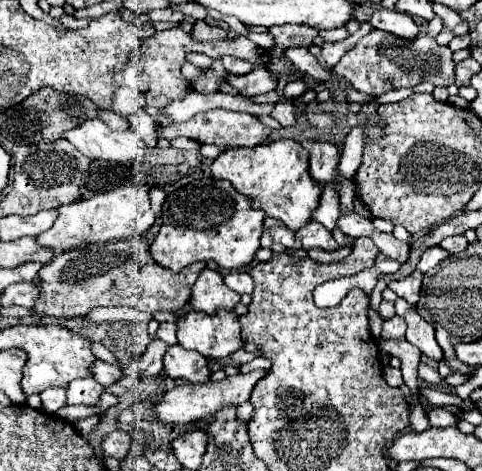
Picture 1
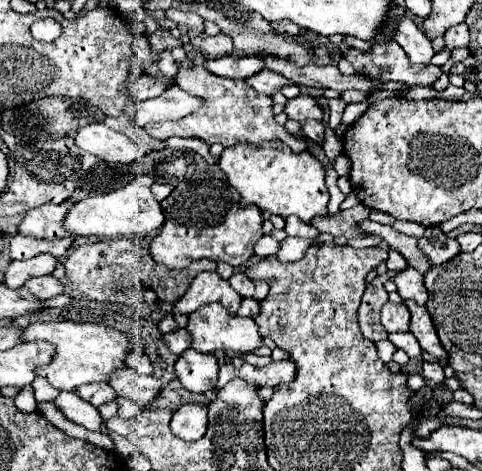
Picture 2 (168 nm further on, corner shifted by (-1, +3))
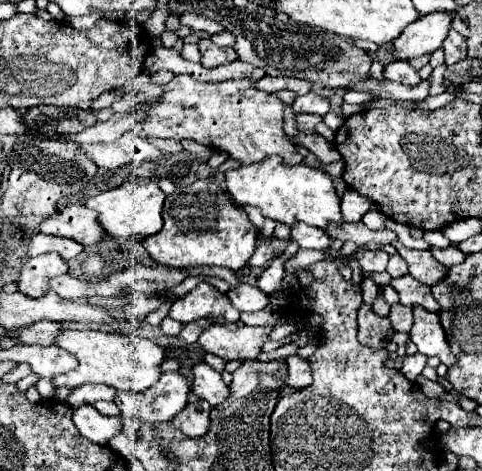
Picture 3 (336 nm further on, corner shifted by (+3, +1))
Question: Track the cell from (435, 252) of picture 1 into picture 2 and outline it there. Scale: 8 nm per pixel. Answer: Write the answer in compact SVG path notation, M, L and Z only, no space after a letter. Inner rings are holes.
M429 226L425 230L419 248L425 252L429 264L443 264L459 254L459 244L453 238L447 238L439 226Z

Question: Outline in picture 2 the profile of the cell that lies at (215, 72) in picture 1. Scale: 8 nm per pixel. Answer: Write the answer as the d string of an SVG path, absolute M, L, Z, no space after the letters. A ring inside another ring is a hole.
M199 60L193 64L193 68L179 68L177 72L177 86L181 86L185 92L193 96L205 98L205 104L193 112L191 116L177 120L177 122L165 122L165 124L147 124L145 130L155 140L165 140L171 136L193 136L201 138L207 144L223 144L223 146L235 146L235 144L263 144L269 140L283 140L287 146L291 146L293 152L303 152L305 142L293 138L283 126L279 126L271 112L271 98L265 94L257 94L253 88L245 84L245 80L229 80L221 76L213 76L205 70L205 62Z

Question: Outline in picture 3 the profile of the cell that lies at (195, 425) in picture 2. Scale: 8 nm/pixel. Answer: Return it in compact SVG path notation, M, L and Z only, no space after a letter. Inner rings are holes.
M193 400L185 406L183 412L179 412L173 418L173 426L179 428L183 434L187 434L189 438L199 438L203 434L207 434L207 426L209 426L209 412L211 406L209 402L203 400Z

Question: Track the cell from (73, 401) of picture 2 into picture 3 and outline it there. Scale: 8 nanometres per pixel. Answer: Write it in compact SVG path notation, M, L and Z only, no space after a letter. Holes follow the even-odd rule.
M93 406L73 408L73 422L77 430L95 444L109 444L109 440L123 428L119 416L103 416Z

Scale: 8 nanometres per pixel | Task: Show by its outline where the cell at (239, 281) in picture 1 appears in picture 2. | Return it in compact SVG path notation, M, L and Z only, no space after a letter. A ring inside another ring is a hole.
M239 270L229 278L229 284L231 284L243 298L251 298L253 292L255 292L253 282L251 282L243 272L239 272Z

